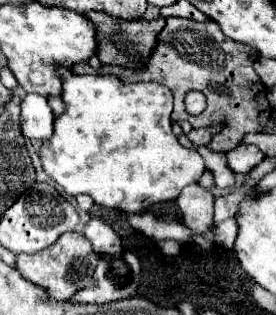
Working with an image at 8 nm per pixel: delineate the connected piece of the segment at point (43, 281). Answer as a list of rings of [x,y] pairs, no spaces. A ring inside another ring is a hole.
[[[62,233],[56,239],[56,243],[52,243],[50,247],[34,255],[24,255],[24,253],[18,255],[16,267],[24,275],[24,279],[48,289],[48,293],[54,299],[70,299],[76,291],[84,287],[86,281],[90,281],[98,261],[100,261],[100,255],[96,255],[96,251],[92,249],[92,245],[82,233]]]

